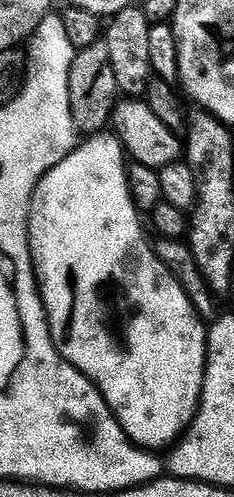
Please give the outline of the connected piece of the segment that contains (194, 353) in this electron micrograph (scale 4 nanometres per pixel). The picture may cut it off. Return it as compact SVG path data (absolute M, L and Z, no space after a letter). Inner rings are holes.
M105 131L99 135L92 135L85 143L77 144L72 154L58 167L51 169L40 180L32 196L30 211L28 212L28 246L32 256L32 268L36 275L36 284L40 290L40 299L44 302L44 312L48 314L48 326L52 332L52 341L56 350L86 379L94 383L94 387L104 396L104 401L110 411L124 428L124 434L133 445L140 446L145 451L167 450L175 446L182 434L195 419L200 410L200 396L204 386L204 362L208 359L208 330L196 308L190 303L183 285L158 259L153 242L148 242L144 229L140 226L142 214L136 210L135 203L128 190L128 172L126 170L126 154L120 146L120 140L111 132Z

